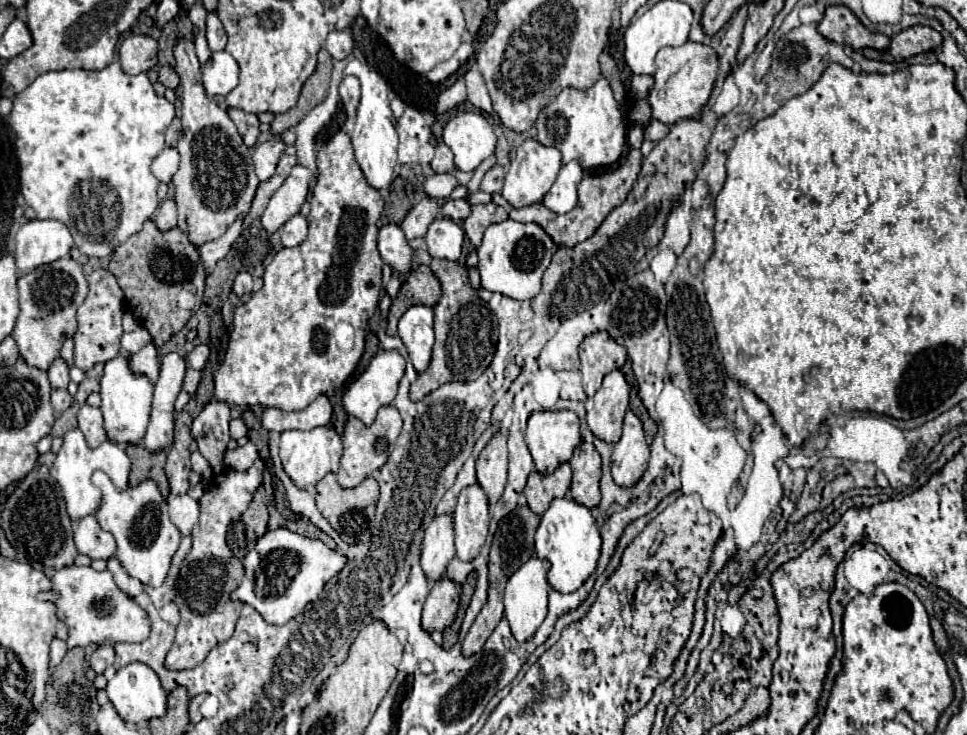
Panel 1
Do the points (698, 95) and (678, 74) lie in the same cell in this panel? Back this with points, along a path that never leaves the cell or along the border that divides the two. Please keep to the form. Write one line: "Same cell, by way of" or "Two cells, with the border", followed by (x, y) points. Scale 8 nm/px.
Same cell, by way of (686, 87)

